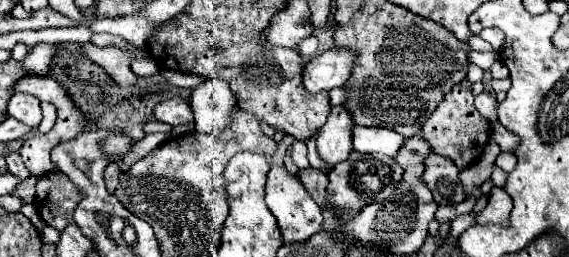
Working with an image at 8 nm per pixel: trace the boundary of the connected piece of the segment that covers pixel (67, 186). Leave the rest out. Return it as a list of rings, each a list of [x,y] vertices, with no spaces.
[[[60,171],[48,173],[40,177],[36,183],[38,215],[44,219],[46,225],[56,227],[58,231],[72,223],[72,213],[78,201],[80,201],[78,189]]]

